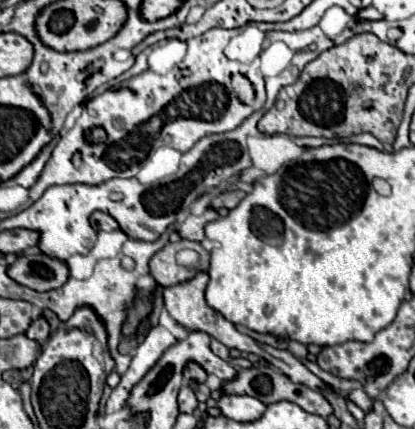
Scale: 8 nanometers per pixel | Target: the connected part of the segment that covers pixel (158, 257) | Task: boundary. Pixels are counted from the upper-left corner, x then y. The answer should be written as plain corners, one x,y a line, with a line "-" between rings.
180,239
178,243
168,243
164,245
150,261
150,273
152,277
156,279
158,285
162,287
170,287
170,285
176,285
176,283
182,283
182,281
188,281
192,277
190,271
182,269
180,265
176,265
176,253
180,249
194,249
200,253
202,257
202,269
206,271
208,269
208,261
210,261
210,255
208,251
200,245
200,243
194,243
194,241
188,241
188,239

